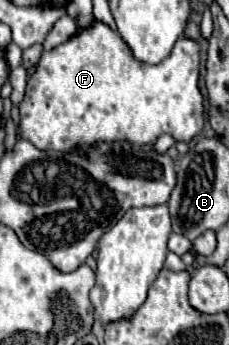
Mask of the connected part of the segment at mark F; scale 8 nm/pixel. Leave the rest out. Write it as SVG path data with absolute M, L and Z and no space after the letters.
M93 21L59 47L43 53L35 73L27 81L25 97L19 103L21 139L31 141L43 151L65 153L83 153L83 149L99 141L131 141L131 145L155 143L163 133L169 133L175 141L189 143L203 131L205 123L203 95L199 91L199 49L197 41L179 37L165 61L159 65L147 65L131 55L129 47L111 27Z

